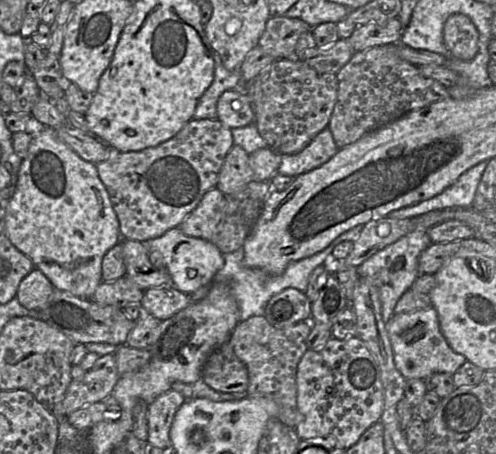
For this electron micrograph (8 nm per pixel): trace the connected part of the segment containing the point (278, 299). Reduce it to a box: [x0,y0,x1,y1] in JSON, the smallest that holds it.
[265,288,311,328]

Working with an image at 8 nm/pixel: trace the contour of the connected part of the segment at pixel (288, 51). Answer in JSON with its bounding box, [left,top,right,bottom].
[258,15,312,60]

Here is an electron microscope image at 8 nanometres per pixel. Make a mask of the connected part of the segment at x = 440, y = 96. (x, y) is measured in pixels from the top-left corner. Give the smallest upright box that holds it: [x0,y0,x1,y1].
[328,43,450,148]

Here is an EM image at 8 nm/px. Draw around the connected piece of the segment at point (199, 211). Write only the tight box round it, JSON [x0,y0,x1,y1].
[179,187,225,241]

